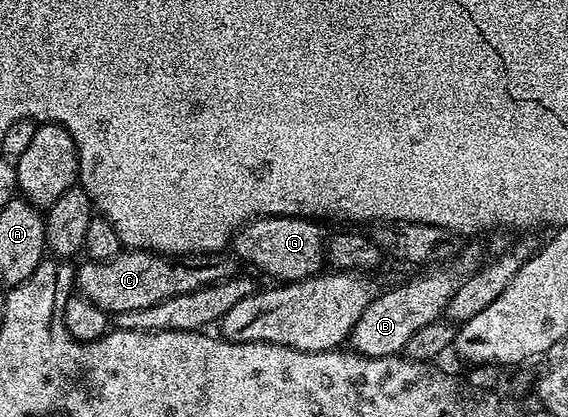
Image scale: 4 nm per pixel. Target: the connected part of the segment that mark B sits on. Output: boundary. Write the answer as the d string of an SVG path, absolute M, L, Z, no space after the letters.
M429 268L418 278L411 278L399 286L393 287L386 294L378 293L363 308L363 316L355 320L351 335L352 353L362 354L368 358L391 358L404 351L407 340L419 328L438 321L444 315L451 296L457 291L458 275L453 275L449 268Z

